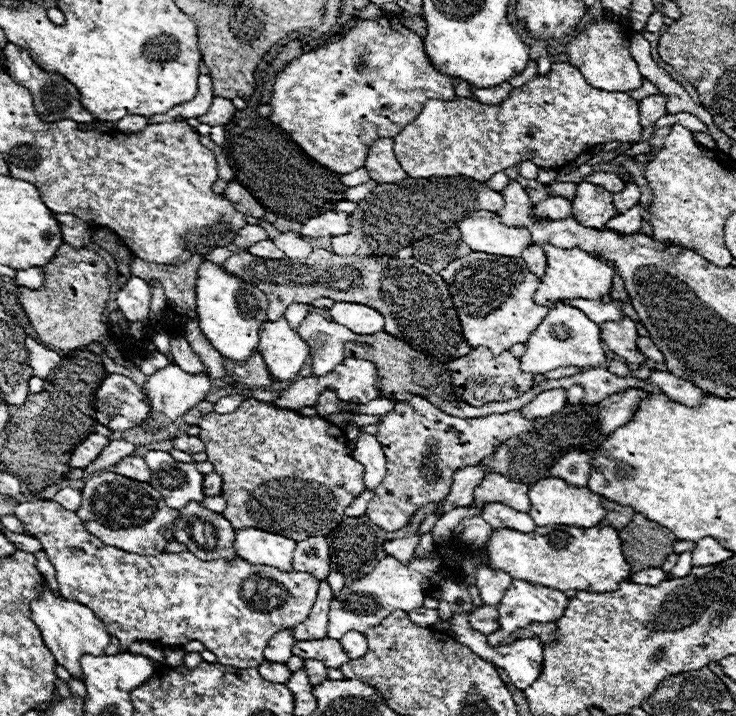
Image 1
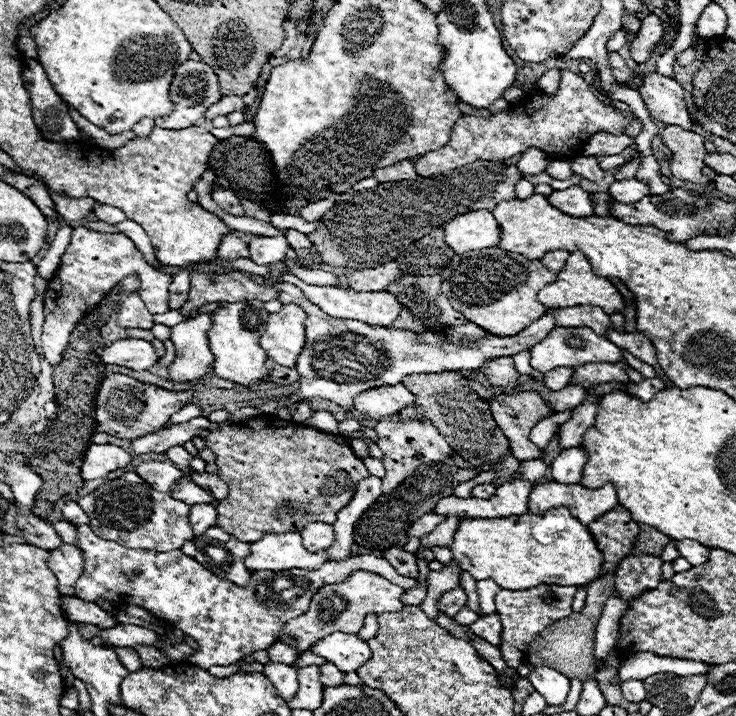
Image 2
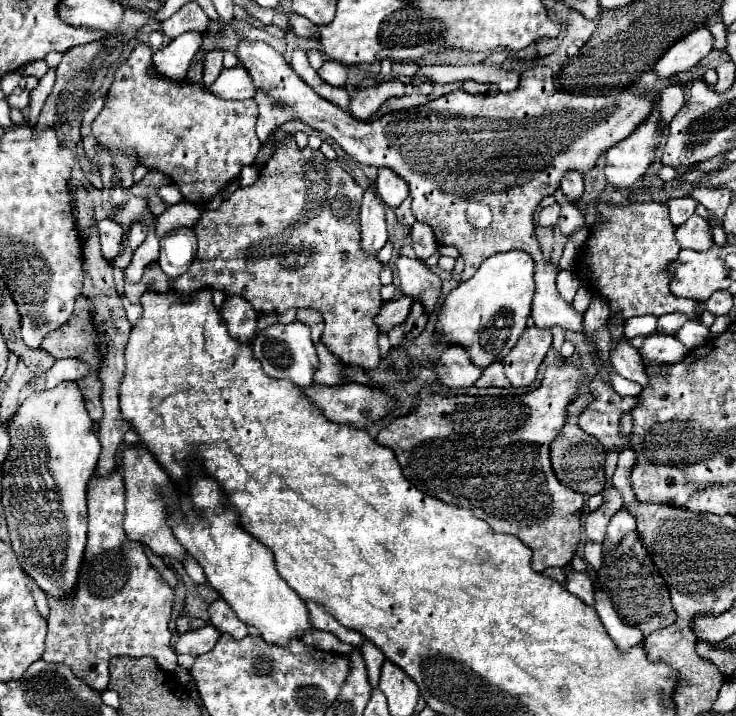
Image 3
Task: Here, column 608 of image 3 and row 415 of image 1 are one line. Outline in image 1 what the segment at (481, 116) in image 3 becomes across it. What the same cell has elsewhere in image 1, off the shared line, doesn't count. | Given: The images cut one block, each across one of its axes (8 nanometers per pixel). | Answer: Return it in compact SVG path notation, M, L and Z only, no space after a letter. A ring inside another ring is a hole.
M110 374L100 382L94 396L94 420L112 432L140 426L150 412L148 398L122 374Z

